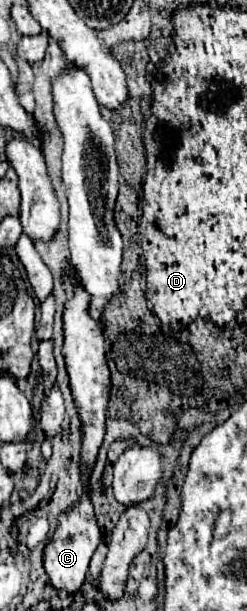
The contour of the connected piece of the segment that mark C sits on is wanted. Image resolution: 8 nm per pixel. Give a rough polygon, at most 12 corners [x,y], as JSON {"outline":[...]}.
{"outline":[[88,493],[44,549],[54,589],[82,587],[102,533]]}

